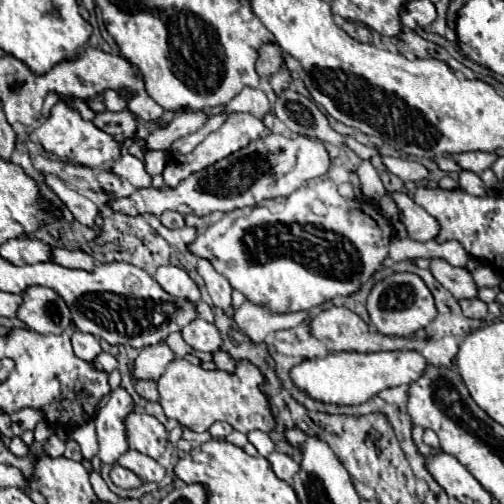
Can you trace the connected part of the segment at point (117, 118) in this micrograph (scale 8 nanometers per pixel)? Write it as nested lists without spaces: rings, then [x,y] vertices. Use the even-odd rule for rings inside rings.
[[[102,111],[102,113],[96,113],[92,123],[98,129],[114,135],[118,141],[124,141],[124,139],[134,135],[134,131],[138,127],[138,117],[130,111],[118,111],[118,113]]]

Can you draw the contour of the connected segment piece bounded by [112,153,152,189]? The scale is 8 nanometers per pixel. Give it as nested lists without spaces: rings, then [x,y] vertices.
[[[124,153],[114,165],[112,165],[112,171],[122,177],[122,179],[128,179],[132,185],[136,185],[138,189],[142,187],[142,181],[152,181],[152,177],[146,173],[144,169],[144,163],[136,157],[132,157],[130,153]]]

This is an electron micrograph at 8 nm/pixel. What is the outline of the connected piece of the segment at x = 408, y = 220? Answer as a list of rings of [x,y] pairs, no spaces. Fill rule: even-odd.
[[[396,191],[390,193],[390,197],[396,201],[398,209],[400,209],[400,217],[408,229],[410,239],[414,241],[430,241],[436,237],[436,231],[440,227],[436,227],[436,219],[432,219],[432,215],[428,215],[422,207],[418,207],[406,193]]]

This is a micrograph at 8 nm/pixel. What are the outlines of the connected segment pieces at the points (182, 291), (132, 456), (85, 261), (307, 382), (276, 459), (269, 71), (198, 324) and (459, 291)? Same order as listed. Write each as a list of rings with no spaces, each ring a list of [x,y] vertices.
[[[174,265],[162,266],[156,271],[154,279],[160,283],[160,287],[164,287],[164,291],[168,291],[174,297],[182,297],[192,303],[200,301],[198,285],[188,277],[188,273],[182,268]]]
[[[126,451],[124,455],[120,455],[118,463],[130,471],[134,471],[142,481],[162,481],[166,475],[166,469],[154,461],[152,457],[140,453],[140,451]]]
[[[50,249],[50,261],[68,267],[68,269],[84,269],[92,271],[94,269],[94,257],[84,253],[84,251],[70,251],[70,249]]]
[[[342,351],[302,361],[292,369],[292,381],[296,383],[296,387],[312,395],[312,399],[318,399],[322,403],[360,405],[388,387],[414,383],[418,377],[422,377],[426,365],[428,361],[418,351],[378,351],[378,353]]]
[[[278,451],[270,453],[270,455],[268,455],[268,461],[270,461],[276,477],[282,479],[282,481],[288,481],[288,483],[292,481],[292,477],[294,477],[294,475],[298,473],[298,469],[300,469],[300,465],[298,465],[292,457],[288,457],[288,455],[284,455],[284,453],[278,453]]]
[[[268,43],[260,49],[260,57],[256,61],[256,73],[264,79],[274,75],[276,71],[280,71],[282,67],[282,55],[280,55],[280,47],[276,43]]]
[[[194,319],[182,329],[184,341],[194,349],[202,353],[214,353],[222,347],[220,331],[214,323],[208,323],[204,319]]]
[[[430,259],[430,271],[436,281],[446,287],[456,299],[472,299],[476,297],[476,283],[470,279],[470,273],[460,267],[452,267],[444,259]]]

